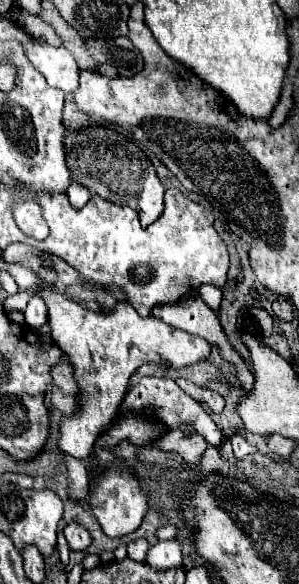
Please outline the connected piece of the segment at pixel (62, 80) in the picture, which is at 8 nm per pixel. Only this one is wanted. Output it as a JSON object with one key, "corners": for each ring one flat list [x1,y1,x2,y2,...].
{"corners":[[32,38,30,42,24,42,24,52,52,88,58,88,66,94,76,92,80,68,64,46,54,48,42,38]]}

